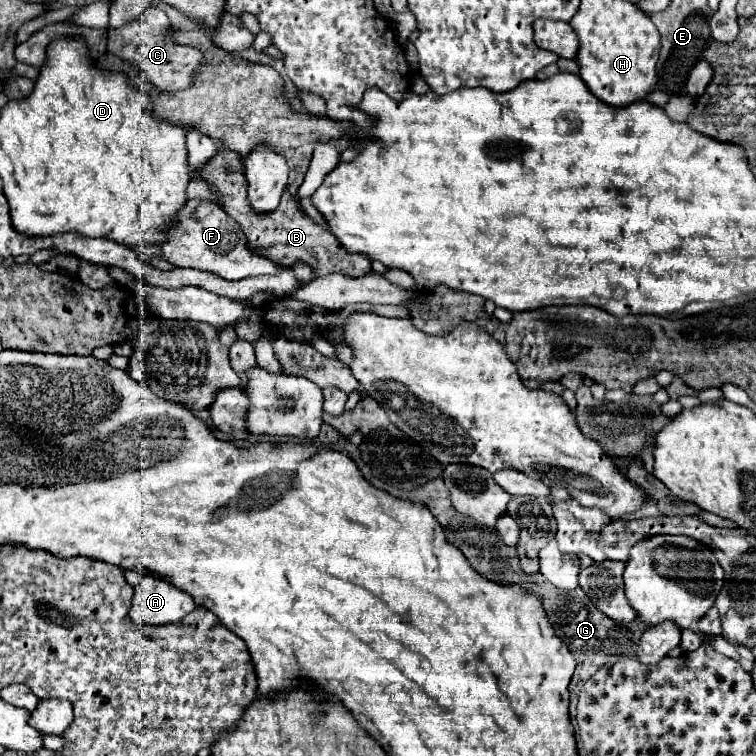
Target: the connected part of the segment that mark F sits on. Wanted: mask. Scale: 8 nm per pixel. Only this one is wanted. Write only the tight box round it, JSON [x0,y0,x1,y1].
[160,199,280,281]

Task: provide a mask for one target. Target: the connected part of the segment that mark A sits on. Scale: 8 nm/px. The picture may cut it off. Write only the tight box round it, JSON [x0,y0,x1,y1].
[128,575,196,625]

